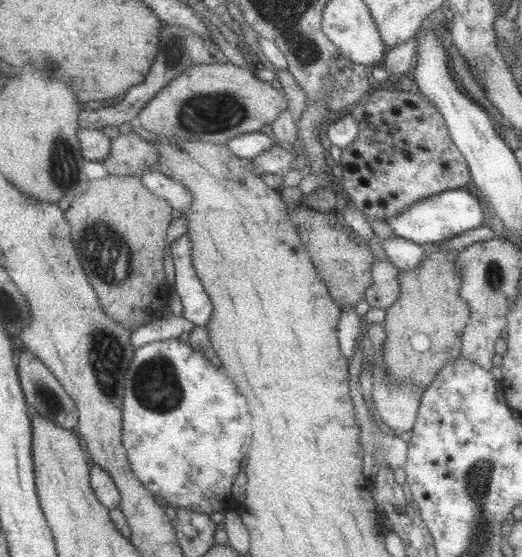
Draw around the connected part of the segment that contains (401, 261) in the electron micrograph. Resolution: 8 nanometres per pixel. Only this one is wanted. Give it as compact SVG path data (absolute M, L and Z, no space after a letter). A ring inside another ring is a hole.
M398 236L379 239L379 242L388 261L399 271L409 271L418 268L418 264L424 260L424 254L432 246L429 243L414 243Z

